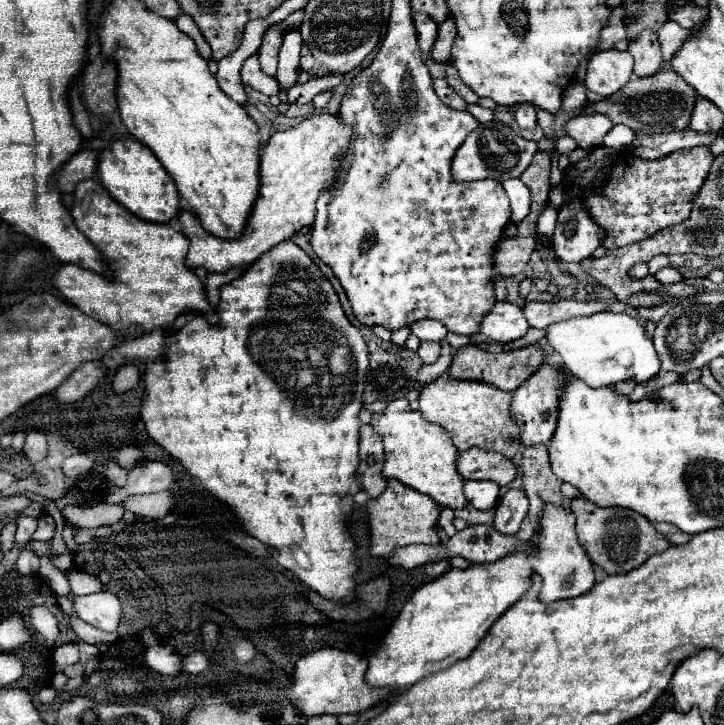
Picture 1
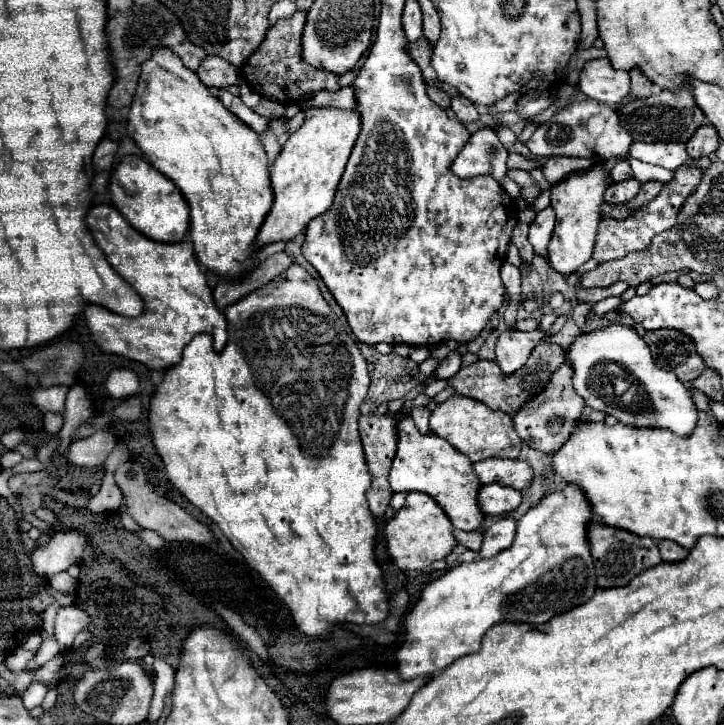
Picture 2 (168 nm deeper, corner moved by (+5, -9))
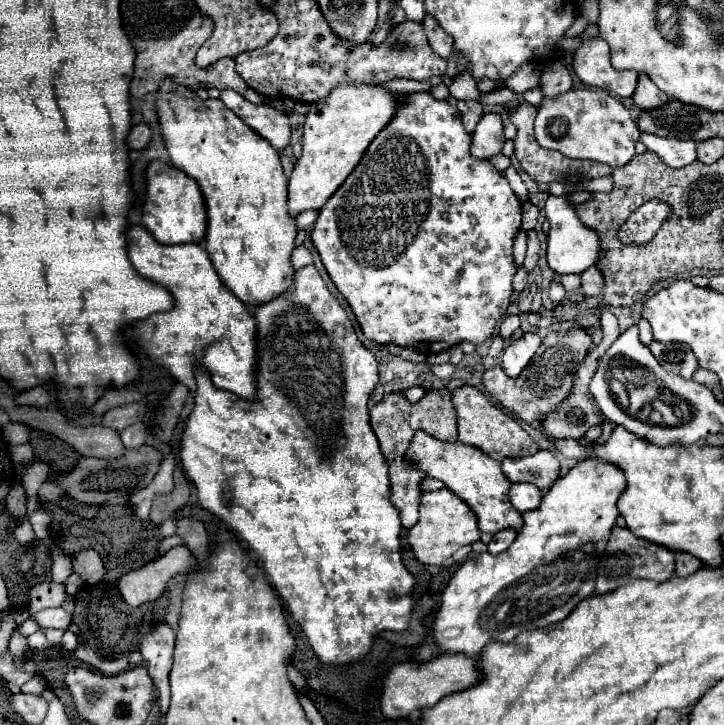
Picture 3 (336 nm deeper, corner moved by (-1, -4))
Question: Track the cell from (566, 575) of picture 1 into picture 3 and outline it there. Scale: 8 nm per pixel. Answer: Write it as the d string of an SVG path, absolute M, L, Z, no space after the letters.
M602 458L578 462L546 494L540 508L524 514L524 526L514 544L500 556L478 554L466 560L442 592L442 606L434 618L434 636L440 648L478 656L490 642L512 642L524 630L548 628L562 622L584 598L592 596L596 568L618 518L616 502L626 488L626 478L616 464Z

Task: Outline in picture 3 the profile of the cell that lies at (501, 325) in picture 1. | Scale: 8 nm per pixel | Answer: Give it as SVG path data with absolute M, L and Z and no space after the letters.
M532 332L530 334L524 334L518 340L514 340L506 348L506 352L502 356L502 368L504 368L504 372L510 378L516 378L526 368L526 364L530 362L530 358L534 356L534 352L538 350L540 342L542 340L538 338L538 334L532 334Z

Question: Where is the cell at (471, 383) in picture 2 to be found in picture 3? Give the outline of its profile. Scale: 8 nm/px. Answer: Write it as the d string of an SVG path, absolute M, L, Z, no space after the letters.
M572 328L568 332L550 332L538 352L534 354L532 362L524 368L518 378L508 378L500 366L484 372L484 386L494 400L500 400L510 412L514 412L520 420L532 424L542 422L546 414L550 414L562 400L568 398L572 380L578 372L580 362L586 358L592 346L592 338L584 328Z

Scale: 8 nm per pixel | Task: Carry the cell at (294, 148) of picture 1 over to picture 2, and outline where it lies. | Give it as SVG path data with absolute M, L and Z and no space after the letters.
M308 109L306 119L282 145L270 169L274 203L266 215L256 245L264 247L276 241L292 241L302 235L308 221L326 213L334 201L336 187L344 173L346 161L358 139L358 113L354 109Z

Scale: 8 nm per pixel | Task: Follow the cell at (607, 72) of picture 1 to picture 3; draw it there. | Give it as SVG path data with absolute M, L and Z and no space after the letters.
M590 38L574 52L576 76L592 88L608 90L616 98L628 98L636 90L638 74L632 70L614 70L608 60L608 44L602 38Z

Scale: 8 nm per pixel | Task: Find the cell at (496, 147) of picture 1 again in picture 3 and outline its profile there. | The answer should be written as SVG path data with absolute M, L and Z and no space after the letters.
M484 114L472 134L472 148L470 154L480 160L488 160L490 156L500 154L504 146L502 134L502 118L500 114Z

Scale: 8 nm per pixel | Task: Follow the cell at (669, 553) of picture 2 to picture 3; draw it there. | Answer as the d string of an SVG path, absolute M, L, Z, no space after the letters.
M674 552L674 556L676 556L676 576L680 576L680 578L688 578L704 566L698 558L694 558L686 552Z

